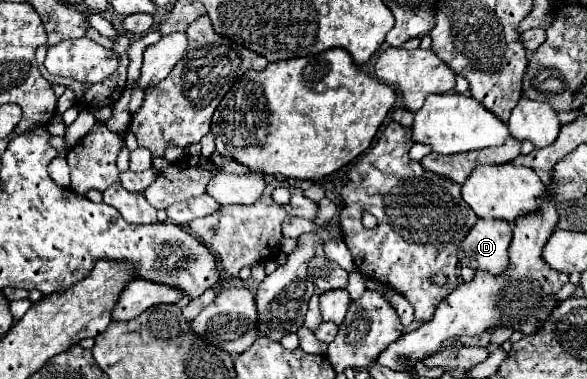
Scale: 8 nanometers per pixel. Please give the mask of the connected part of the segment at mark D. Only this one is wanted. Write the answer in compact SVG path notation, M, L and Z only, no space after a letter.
M478 218L474 228L460 244L458 262L474 272L484 270L488 274L502 274L508 266L508 248L512 242L512 226L504 220Z

